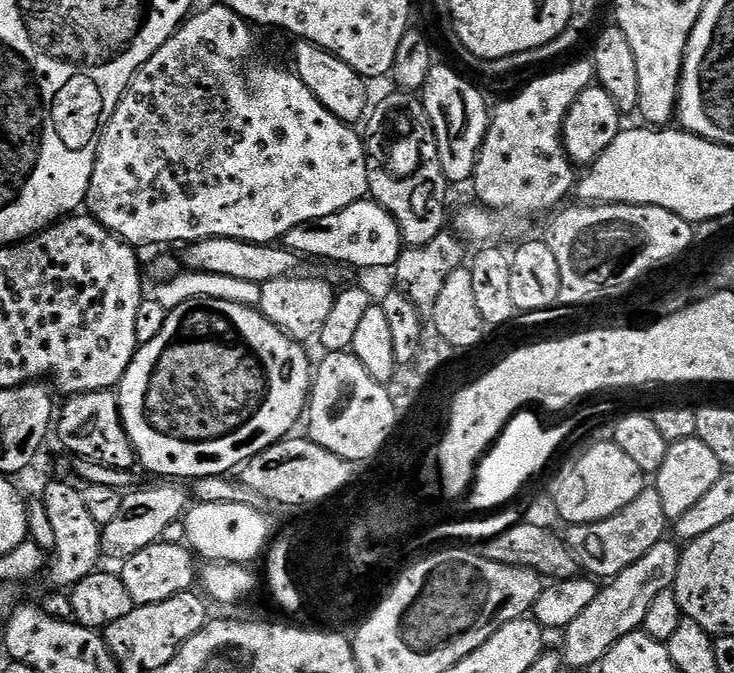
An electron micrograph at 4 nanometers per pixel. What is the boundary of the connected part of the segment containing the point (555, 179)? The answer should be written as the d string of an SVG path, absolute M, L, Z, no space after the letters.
M584 58L530 81L517 96L491 109L488 133L480 147L471 178L480 199L477 201L483 207L505 214L540 212L543 208L555 209L565 203L563 200L568 192L570 196L575 189L578 172L564 153L564 119L578 94L593 84L592 61Z

